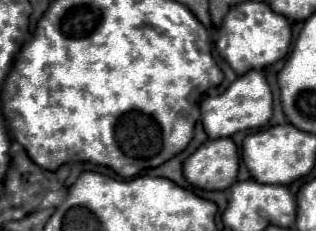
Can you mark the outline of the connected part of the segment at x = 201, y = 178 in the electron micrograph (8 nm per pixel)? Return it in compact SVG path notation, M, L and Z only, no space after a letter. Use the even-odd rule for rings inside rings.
M231 138L207 140L183 164L183 176L203 190L227 190L239 168L239 156Z

